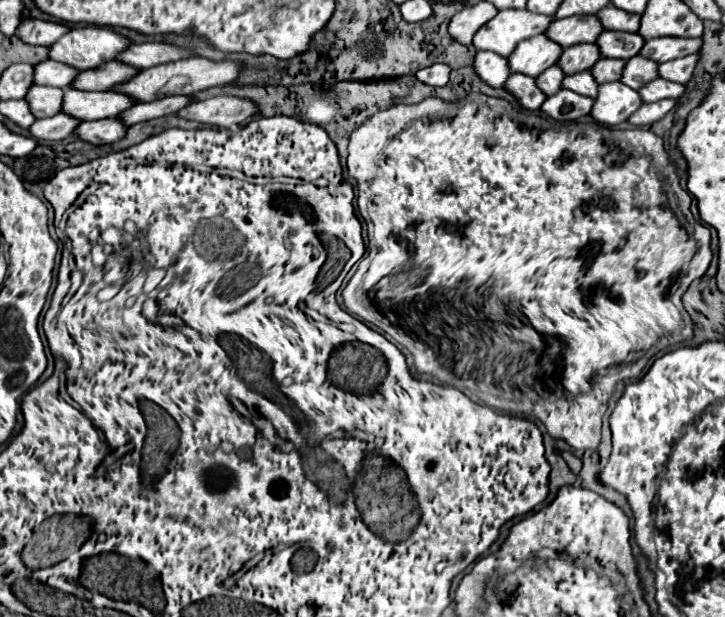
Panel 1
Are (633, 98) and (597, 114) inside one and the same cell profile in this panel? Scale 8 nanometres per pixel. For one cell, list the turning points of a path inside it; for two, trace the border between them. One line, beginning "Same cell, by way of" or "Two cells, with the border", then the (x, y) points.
Same cell, by way of (615, 106)

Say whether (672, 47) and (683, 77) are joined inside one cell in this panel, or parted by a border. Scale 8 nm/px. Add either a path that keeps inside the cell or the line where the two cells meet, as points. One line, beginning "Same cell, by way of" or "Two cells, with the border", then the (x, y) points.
Two cells, with the border (657, 64), (667, 63), (668, 61), (672, 61), (672, 59), (679, 59), (682, 57), (687, 57), (688, 55), (698, 54)

